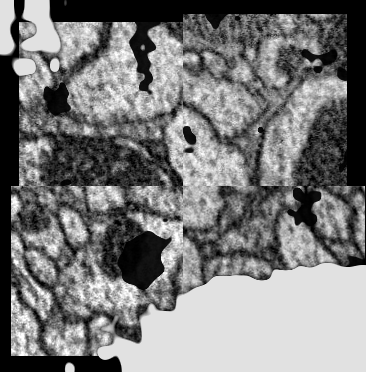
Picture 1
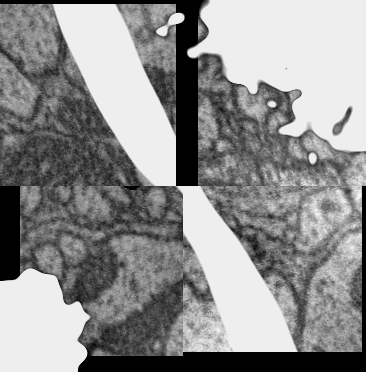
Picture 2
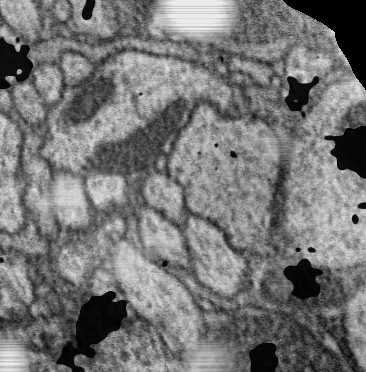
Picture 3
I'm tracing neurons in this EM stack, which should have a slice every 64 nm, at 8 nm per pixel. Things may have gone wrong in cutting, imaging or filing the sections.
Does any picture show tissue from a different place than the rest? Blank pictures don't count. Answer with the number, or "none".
none

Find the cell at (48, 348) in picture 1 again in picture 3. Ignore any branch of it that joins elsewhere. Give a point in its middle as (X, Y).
(74, 212)

